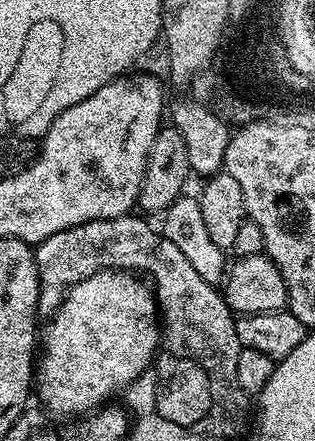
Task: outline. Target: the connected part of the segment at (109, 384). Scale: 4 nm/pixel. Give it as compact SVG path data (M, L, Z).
M102 269L68 286L60 307L48 321L49 326L46 329L44 326L39 337L39 356L35 361L35 393L41 396L40 404L54 414L89 415L102 408L106 402L115 398L113 396L117 392L118 396L135 379L139 379L139 375L143 375L145 368L157 356L161 344L162 328L156 296L152 288L133 271Z

